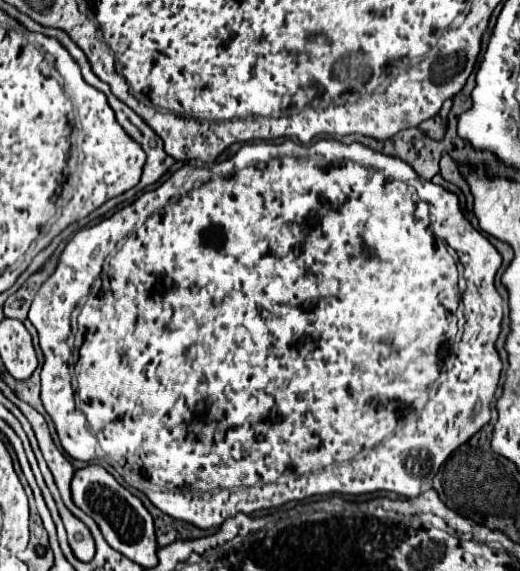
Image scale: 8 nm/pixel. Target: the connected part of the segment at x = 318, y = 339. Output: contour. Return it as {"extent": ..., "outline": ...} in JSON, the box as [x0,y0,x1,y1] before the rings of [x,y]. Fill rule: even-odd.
{"extent":[30,138,504,528],"outline":[[[326,138],[314,144],[298,144],[292,140],[284,140],[282,144],[248,144],[226,162],[212,166],[182,166],[156,190],[142,194],[112,218],[92,228],[82,228],[66,244],[56,272],[42,284],[30,308],[30,322],[38,330],[40,348],[44,352],[42,402],[56,426],[62,448],[72,458],[84,462],[96,458],[106,460],[126,484],[144,492],[158,510],[198,528],[218,528],[240,512],[252,514],[256,510],[282,506],[290,500],[332,492],[360,496],[386,490],[414,498],[432,482],[442,462],[490,420],[490,402],[502,370],[496,352],[496,340],[502,332],[504,318],[502,297],[495,286],[500,264],[502,256],[498,250],[482,232],[474,230],[460,212],[458,196],[418,178],[414,168],[396,156],[380,154],[364,144],[346,146]],[[446,246],[458,254],[466,280],[466,290],[462,292],[466,324],[454,364],[448,372],[443,370],[442,350],[458,332],[456,310],[460,290],[458,270]],[[84,296],[88,296],[88,302],[82,312],[82,344],[78,362],[74,364],[78,390],[74,390],[72,376],[68,376],[70,316],[76,302]]]}

